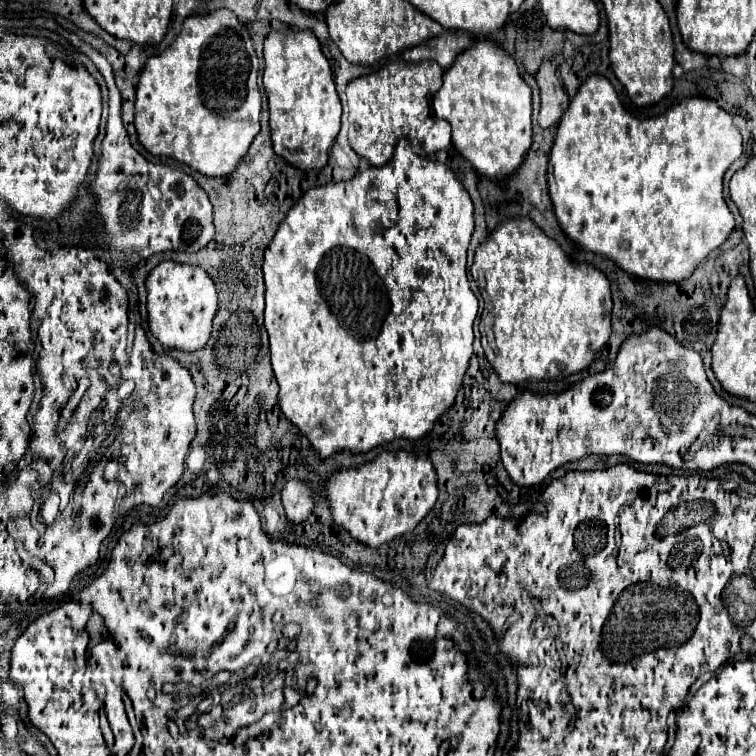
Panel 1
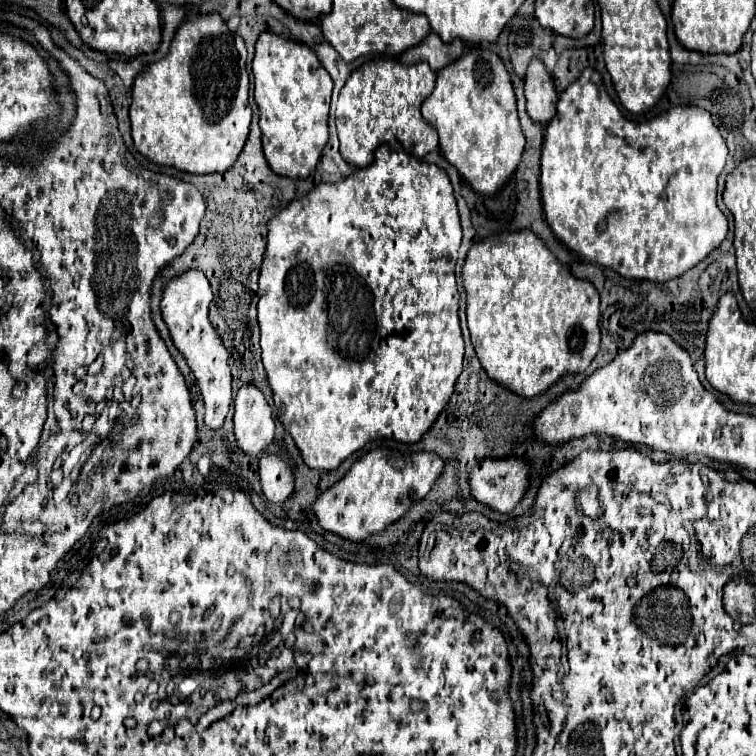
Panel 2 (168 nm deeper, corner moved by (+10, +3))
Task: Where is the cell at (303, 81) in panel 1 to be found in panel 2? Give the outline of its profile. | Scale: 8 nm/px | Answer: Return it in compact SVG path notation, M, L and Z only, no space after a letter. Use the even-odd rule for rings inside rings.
M264 31L256 41L252 59L254 99L260 109L264 155L274 173L292 179L306 179L316 169L322 149L328 143L328 109L332 77L320 65L316 53L298 41Z

